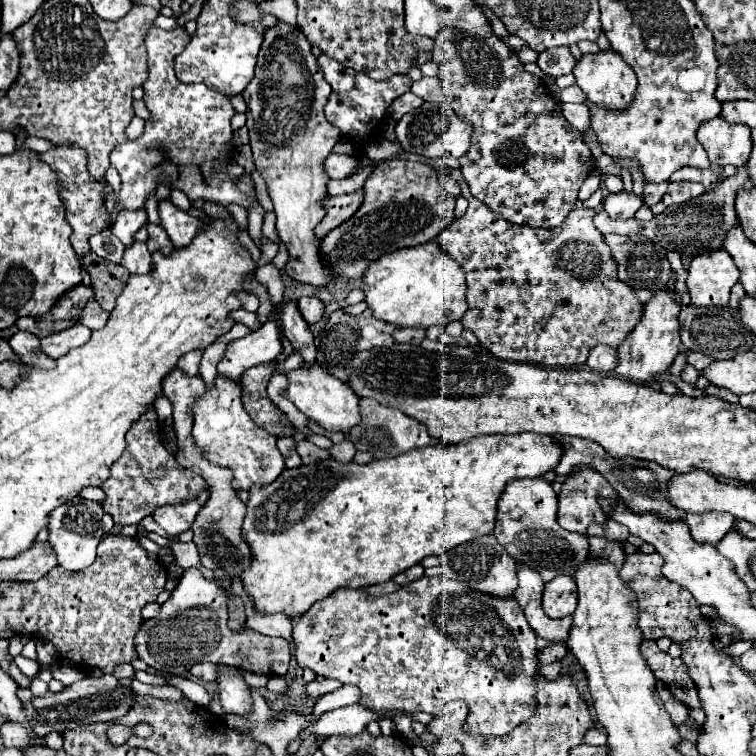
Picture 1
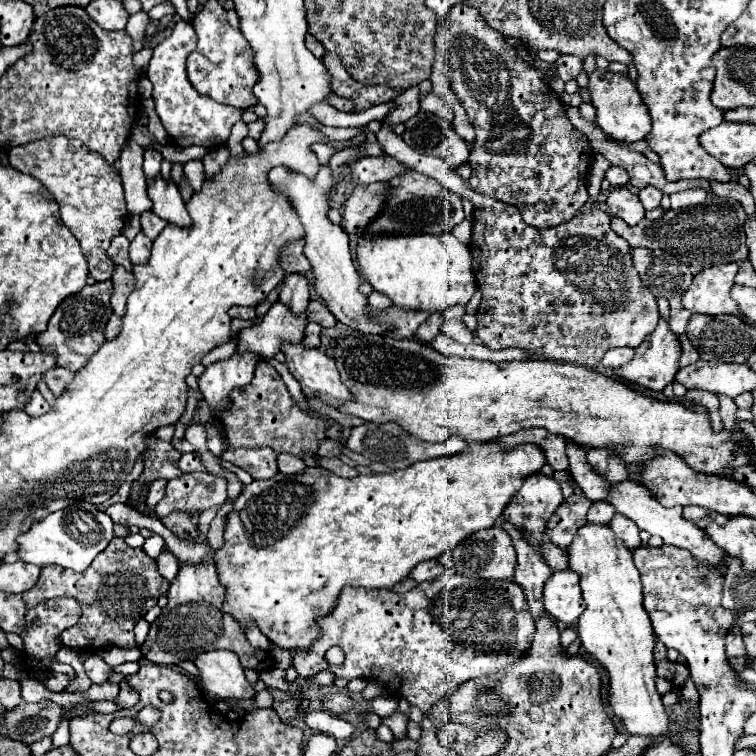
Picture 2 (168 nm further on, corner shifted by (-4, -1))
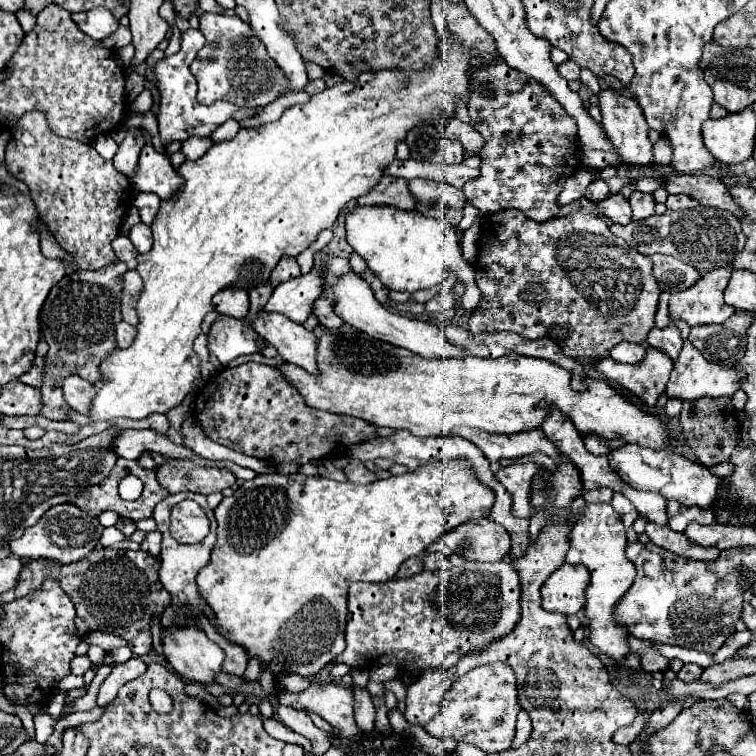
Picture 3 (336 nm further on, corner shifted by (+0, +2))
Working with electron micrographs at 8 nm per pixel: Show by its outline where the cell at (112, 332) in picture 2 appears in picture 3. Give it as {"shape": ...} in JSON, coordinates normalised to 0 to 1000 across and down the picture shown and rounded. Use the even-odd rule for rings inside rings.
{"shape":[[[164,425],[156,427],[156,433],[153,433],[153,454],[156,454],[156,459],[169,459],[175,454],[177,443],[180,443],[180,435],[175,430],[169,430]]]}

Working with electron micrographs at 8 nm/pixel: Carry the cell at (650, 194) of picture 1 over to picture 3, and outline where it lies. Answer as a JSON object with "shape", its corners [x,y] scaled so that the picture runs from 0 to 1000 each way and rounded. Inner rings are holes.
{"shape":[[[839,253],[831,266],[836,271],[836,290],[854,290],[854,287],[865,284],[865,261],[862,261],[862,255]]]}

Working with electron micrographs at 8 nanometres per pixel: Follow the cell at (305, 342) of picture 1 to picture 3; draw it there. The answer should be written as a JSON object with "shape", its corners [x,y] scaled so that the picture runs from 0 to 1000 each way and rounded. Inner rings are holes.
{"shape":[[[373,340],[370,348],[362,353],[362,358],[357,361],[357,374],[365,380],[370,377],[373,372],[381,372],[381,369],[389,369],[389,366],[397,366],[397,351],[392,348],[389,340]]]}

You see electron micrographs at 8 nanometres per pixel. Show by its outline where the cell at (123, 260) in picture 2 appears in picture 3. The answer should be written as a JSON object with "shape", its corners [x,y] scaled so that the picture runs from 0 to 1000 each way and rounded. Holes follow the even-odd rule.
{"shape":[[[156,311],[151,319],[148,319],[148,329],[153,335],[153,340],[169,351],[169,356],[180,356],[180,329],[177,324],[172,321],[172,316],[167,311]]]}

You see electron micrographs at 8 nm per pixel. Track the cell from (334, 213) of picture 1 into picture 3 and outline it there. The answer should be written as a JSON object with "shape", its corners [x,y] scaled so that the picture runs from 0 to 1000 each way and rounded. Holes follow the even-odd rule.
{"shape":[[[508,231],[497,247],[492,247],[489,255],[471,263],[476,274],[497,274],[497,271],[519,271],[526,276],[548,276],[550,266],[545,266],[545,258],[540,255],[540,239],[537,237],[519,237]]]}

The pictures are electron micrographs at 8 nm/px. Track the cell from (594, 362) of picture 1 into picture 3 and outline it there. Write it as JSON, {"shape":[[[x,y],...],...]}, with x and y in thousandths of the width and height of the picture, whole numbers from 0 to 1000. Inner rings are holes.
{"shape":[[[820,454],[815,456],[810,464],[807,464],[807,472],[817,480],[844,480],[849,472],[852,472],[854,462],[852,456],[844,456],[844,454]]]}

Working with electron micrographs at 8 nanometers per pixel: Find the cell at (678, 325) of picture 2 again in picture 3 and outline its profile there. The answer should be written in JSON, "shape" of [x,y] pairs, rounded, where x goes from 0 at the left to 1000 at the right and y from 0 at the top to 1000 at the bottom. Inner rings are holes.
{"shape":[[[892,425],[892,430],[899,435],[902,448],[905,448],[905,462],[899,464],[899,472],[892,478],[892,488],[886,493],[886,504],[881,509],[881,522],[884,525],[897,525],[897,528],[926,528],[926,525],[958,525],[958,522],[971,522],[984,504],[984,493],[979,488],[942,480],[931,475],[923,462],[918,462],[910,454],[913,430],[907,425]]]}

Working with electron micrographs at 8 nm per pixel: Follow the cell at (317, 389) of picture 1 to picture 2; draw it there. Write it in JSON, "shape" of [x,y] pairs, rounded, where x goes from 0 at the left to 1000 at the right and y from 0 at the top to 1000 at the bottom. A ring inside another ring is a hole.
{"shape":[[[397,452],[373,455],[373,466],[378,471],[378,484],[384,487],[384,495],[397,505],[402,524],[437,521],[450,532],[463,529],[463,519],[450,505],[439,474],[426,468],[421,460],[407,460]]]}

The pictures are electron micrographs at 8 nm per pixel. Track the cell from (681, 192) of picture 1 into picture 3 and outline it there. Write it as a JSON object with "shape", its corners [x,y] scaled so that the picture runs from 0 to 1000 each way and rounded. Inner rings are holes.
{"shape":[[[884,258],[881,274],[884,276],[918,276],[923,271],[921,263],[915,263],[913,258]]]}

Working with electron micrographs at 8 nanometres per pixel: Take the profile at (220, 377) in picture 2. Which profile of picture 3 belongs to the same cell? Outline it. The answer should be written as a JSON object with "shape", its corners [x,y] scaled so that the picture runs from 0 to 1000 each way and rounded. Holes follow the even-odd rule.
{"shape":[[[294,417],[275,440],[275,464],[283,467],[294,483],[302,483],[320,470],[344,467],[349,456],[347,446],[341,446],[323,422]]]}

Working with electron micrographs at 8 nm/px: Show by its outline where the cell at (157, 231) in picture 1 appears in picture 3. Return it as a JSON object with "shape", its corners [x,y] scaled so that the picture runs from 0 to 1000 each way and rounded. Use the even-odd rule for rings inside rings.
{"shape":[[[180,255],[177,258],[177,271],[185,279],[185,290],[193,298],[201,298],[201,292],[206,290],[206,284],[212,279],[212,261],[206,261],[204,255]]]}

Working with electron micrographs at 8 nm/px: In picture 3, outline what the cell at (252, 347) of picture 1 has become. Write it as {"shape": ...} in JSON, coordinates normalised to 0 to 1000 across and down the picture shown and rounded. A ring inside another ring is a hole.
{"shape":[[[413,356],[407,364],[370,374],[362,380],[354,401],[347,406],[349,414],[373,414],[376,419],[402,427],[413,414],[413,401],[426,388],[426,361]]]}

